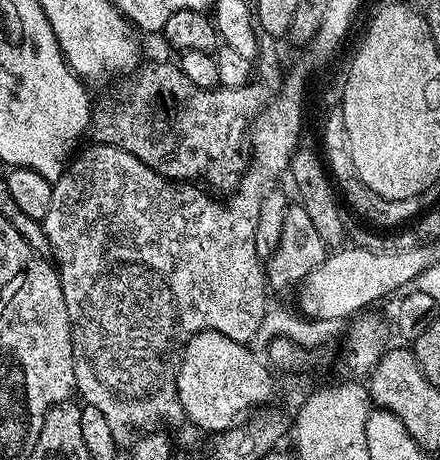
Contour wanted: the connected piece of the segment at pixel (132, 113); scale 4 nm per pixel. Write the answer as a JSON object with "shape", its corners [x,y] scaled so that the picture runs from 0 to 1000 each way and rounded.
{"shape":[[[595,72],[584,78],[584,89],[582,143],[575,148],[573,170],[568,178],[534,185],[536,189],[498,185],[470,193],[436,185],[436,176],[427,176],[427,167],[418,167],[418,159],[393,135],[334,135],[334,146],[325,143],[311,157],[314,183],[280,211],[270,233],[241,233],[234,241],[211,243],[211,300],[220,309],[252,311],[259,320],[300,333],[300,341],[327,350],[327,359],[380,391],[450,393],[457,380],[470,380],[482,404],[530,409],[543,383],[561,370],[564,296],[577,257],[618,222],[630,198],[641,191],[645,170],[645,152],[632,139],[632,111],[623,104],[625,78]]]}

